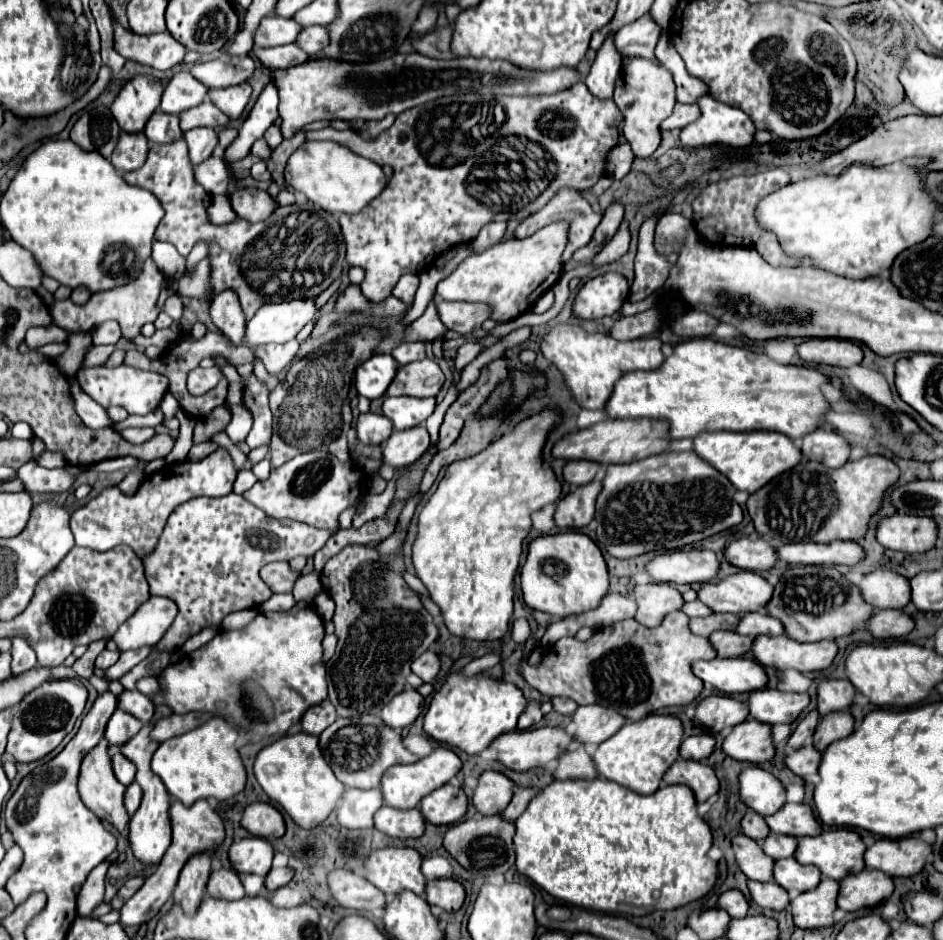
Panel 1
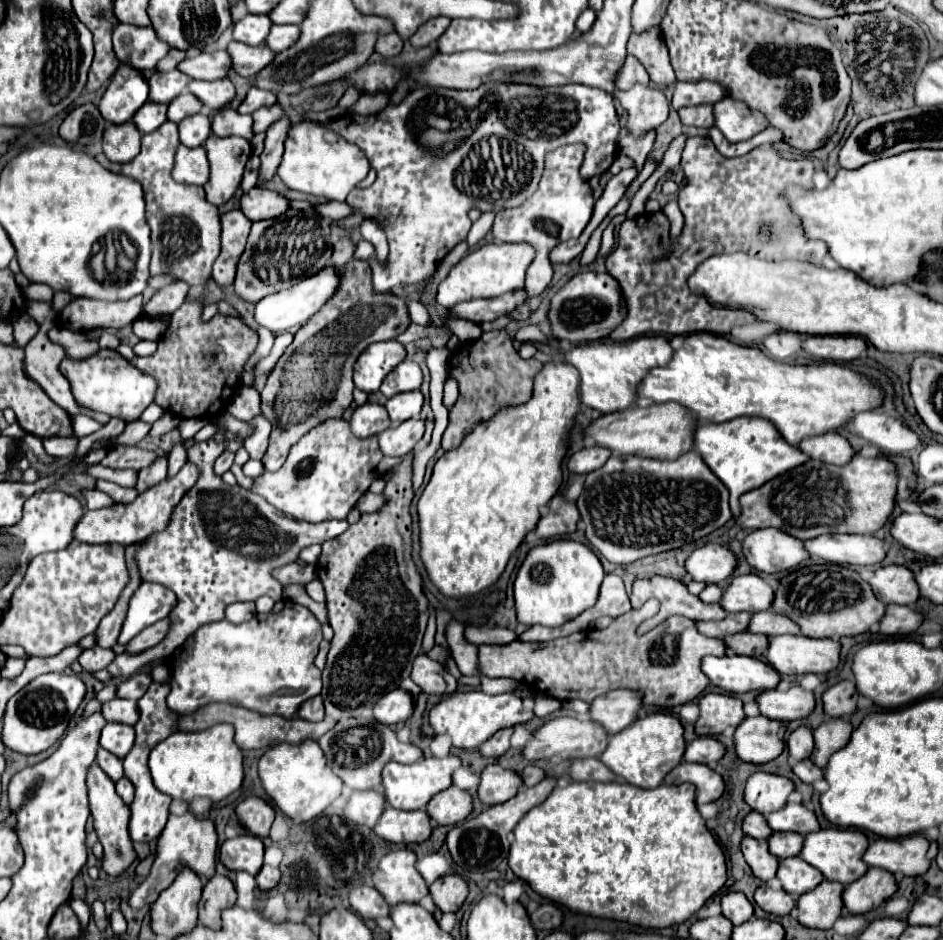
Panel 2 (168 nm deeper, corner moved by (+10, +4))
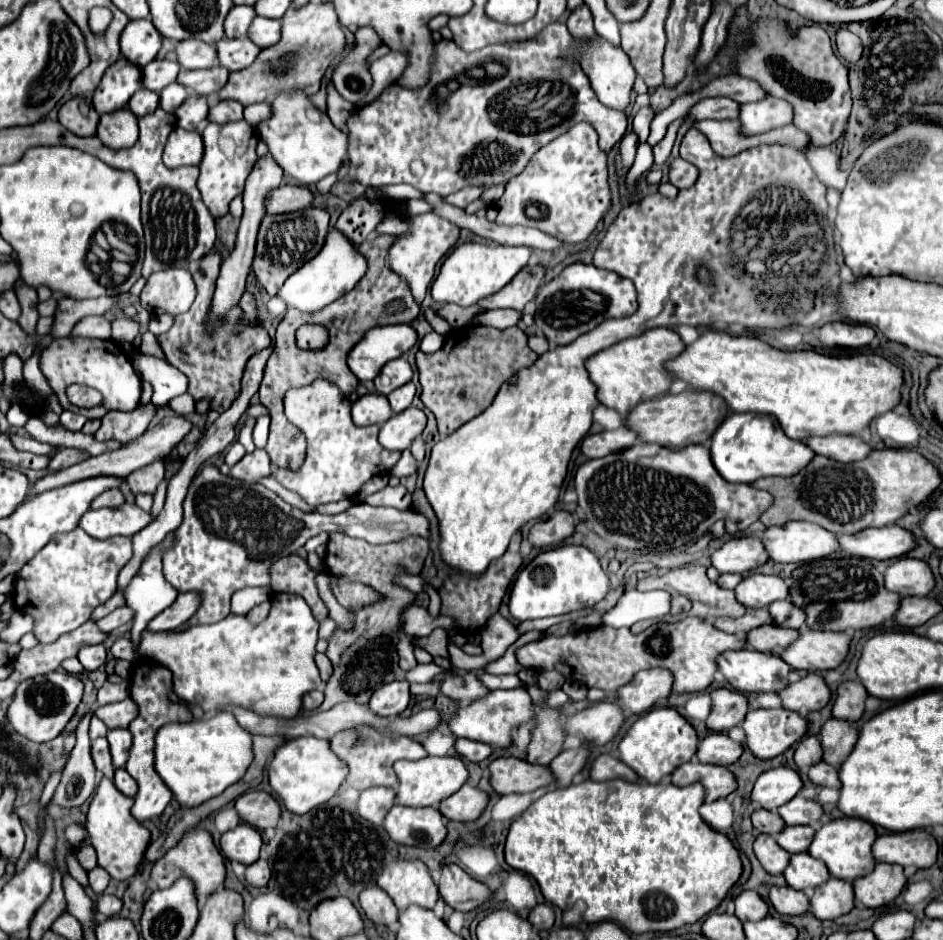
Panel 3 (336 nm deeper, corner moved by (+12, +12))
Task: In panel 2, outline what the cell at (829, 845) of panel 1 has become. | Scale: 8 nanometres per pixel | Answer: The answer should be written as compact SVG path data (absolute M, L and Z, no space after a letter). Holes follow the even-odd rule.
M820 829L816 833L808 833L804 837L804 847L800 857L816 867L826 879L838 881L842 885L850 885L852 881L860 879L866 871L868 865L862 861L862 855L868 849L868 837L862 831L856 829Z

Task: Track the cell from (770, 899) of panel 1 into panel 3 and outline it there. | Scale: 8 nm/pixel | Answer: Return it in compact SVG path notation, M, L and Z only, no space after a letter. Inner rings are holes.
M770 887L770 905L780 915L800 915L808 911L808 897L792 887Z

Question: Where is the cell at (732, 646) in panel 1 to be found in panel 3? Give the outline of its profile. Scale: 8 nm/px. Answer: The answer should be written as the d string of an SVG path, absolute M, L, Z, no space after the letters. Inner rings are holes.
M760 625L756 629L752 629L746 635L746 647L756 649L756 651L766 651L766 653L774 653L776 647L778 651L788 647L794 639L796 639L798 631L792 629L782 629L776 625Z

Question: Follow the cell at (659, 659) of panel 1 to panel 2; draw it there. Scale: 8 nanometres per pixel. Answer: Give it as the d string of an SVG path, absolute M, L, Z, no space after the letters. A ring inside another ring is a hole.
M634 609L622 617L618 617L608 629L586 629L576 635L544 641L544 643L522 643L512 641L506 645L478 645L478 671L484 677L506 677L516 679L534 691L542 695L550 695L558 701L570 701L570 699L582 699L586 703L592 703L598 695L604 695L612 689L636 689L644 691L644 705L656 705L656 707L676 707L682 703L688 703L696 699L706 687L708 677L700 669L700 661L706 655L726 655L726 643L722 639L712 639L702 633L698 633L696 623L686 617L668 617L662 621L656 629L652 629L646 635L636 635L636 619Z

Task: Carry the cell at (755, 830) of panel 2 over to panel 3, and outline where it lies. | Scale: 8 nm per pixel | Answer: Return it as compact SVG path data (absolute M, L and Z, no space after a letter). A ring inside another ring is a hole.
M756 809L756 811L752 813L752 825L754 825L760 833L774 835L774 833L780 833L780 831L782 831L784 821L780 819L778 813L772 813L772 811L766 811L766 809Z

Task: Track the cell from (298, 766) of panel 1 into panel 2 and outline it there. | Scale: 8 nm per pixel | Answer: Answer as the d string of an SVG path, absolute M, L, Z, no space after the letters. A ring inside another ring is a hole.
M304 741L302 745L282 743L272 747L262 755L258 775L266 793L294 823L304 823L318 817L342 791L342 779L328 767L324 751L316 741Z

